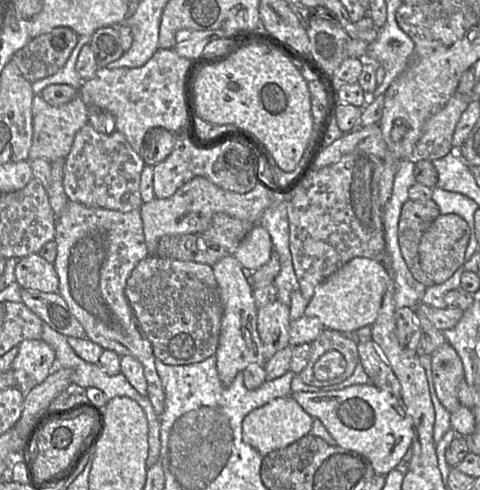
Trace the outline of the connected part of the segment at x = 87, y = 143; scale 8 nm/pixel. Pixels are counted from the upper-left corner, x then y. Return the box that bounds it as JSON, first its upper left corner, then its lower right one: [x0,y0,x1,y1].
[63,123,145,212]

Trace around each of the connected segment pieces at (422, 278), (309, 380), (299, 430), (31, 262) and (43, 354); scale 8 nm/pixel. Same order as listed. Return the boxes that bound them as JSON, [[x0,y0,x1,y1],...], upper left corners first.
[[398,199,439,287],[298,328,359,387],[242,396,313,457],[15,253,59,293],[11,339,57,394]]

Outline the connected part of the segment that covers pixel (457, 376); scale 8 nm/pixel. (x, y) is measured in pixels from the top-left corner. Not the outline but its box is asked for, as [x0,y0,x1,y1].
[431,342,464,413]

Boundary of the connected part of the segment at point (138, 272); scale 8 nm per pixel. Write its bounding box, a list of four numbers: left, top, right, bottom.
[125,255,223,365]

